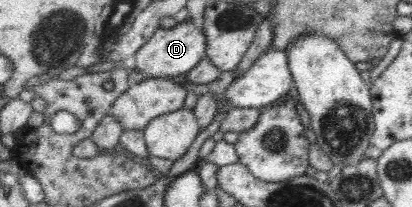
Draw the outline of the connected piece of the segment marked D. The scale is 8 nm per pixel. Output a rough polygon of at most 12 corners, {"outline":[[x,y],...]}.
{"outline":[[183,17],[136,51],[143,77],[171,79],[207,55],[201,23]]}

